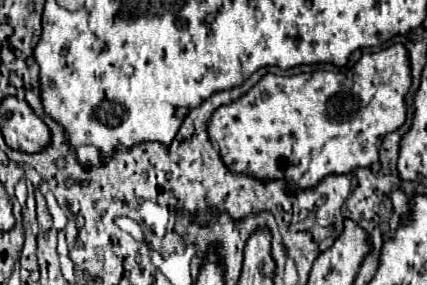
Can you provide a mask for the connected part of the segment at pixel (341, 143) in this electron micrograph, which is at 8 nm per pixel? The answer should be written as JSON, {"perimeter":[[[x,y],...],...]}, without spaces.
{"perimeter":[[[393,44],[377,54],[363,54],[361,60],[345,72],[325,72],[325,70],[315,70],[309,74],[297,74],[297,76],[275,76],[275,74],[265,74],[245,96],[241,96],[239,100],[219,108],[215,112],[215,116],[211,118],[211,140],[215,140],[215,144],[219,146],[221,158],[227,164],[227,168],[231,168],[233,172],[247,172],[251,176],[257,176],[261,180],[265,178],[287,178],[291,180],[297,188],[313,188],[321,178],[325,178],[327,174],[345,174],[351,172],[359,166],[371,166],[375,160],[379,160],[379,146],[385,138],[385,134],[397,130],[403,122],[405,122],[405,92],[411,84],[411,76],[409,76],[409,64],[407,64],[407,50],[401,44]]]}

